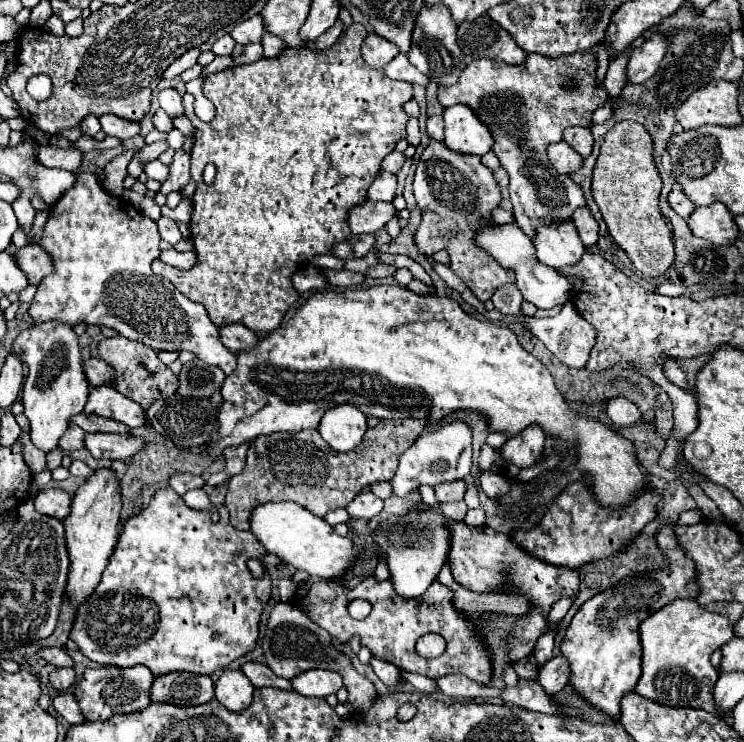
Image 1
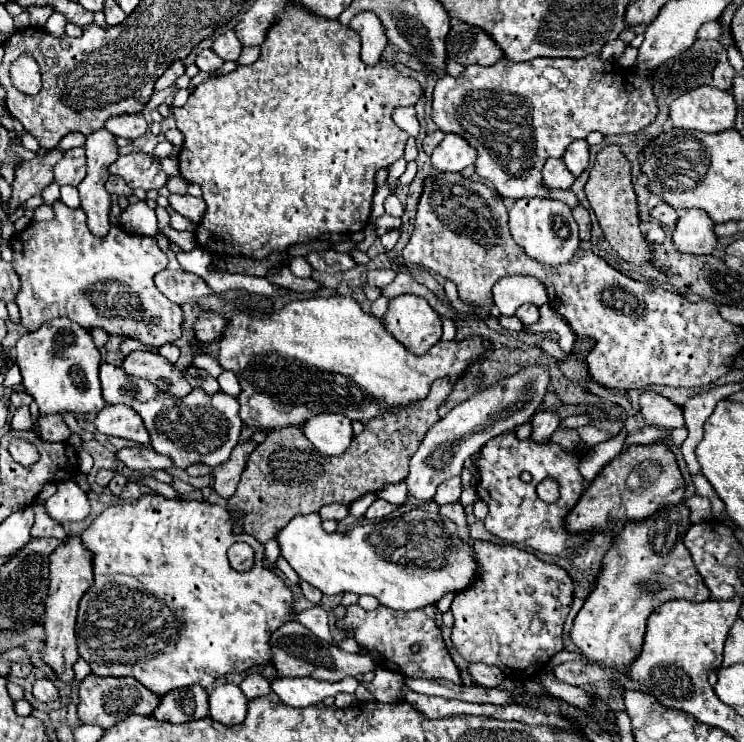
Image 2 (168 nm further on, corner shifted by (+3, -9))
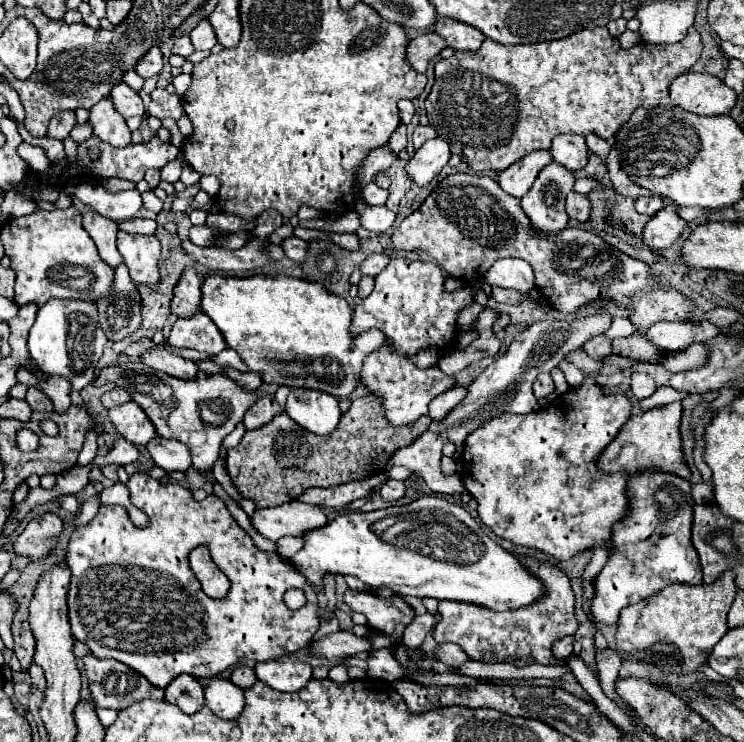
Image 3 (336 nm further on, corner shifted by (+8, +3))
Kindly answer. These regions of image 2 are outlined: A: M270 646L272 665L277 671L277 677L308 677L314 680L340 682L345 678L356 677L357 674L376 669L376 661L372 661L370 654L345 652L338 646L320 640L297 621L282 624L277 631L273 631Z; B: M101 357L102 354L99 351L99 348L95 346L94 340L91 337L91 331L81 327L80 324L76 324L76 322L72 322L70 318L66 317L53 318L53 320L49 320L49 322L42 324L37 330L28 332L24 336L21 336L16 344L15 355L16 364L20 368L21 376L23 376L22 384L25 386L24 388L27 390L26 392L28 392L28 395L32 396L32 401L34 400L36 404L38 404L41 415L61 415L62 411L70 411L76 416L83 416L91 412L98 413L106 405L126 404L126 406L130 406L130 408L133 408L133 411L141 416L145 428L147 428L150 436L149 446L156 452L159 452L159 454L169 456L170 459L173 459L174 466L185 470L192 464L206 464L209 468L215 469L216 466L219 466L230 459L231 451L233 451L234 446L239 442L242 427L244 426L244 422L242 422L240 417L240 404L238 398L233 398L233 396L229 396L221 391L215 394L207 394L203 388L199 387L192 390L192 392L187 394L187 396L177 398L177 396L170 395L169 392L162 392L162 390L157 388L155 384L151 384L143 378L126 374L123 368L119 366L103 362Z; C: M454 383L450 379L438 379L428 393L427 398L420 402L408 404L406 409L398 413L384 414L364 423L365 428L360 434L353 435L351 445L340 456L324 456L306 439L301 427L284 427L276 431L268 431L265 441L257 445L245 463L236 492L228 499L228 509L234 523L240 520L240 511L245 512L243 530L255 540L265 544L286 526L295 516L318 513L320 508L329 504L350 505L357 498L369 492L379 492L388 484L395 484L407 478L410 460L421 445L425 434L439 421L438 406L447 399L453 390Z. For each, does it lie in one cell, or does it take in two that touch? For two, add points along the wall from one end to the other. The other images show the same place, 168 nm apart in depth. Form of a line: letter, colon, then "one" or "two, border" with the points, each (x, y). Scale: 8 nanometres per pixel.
A: one
B: two, border (102, 361), (98, 375), (101, 394), (106, 404)
C: one

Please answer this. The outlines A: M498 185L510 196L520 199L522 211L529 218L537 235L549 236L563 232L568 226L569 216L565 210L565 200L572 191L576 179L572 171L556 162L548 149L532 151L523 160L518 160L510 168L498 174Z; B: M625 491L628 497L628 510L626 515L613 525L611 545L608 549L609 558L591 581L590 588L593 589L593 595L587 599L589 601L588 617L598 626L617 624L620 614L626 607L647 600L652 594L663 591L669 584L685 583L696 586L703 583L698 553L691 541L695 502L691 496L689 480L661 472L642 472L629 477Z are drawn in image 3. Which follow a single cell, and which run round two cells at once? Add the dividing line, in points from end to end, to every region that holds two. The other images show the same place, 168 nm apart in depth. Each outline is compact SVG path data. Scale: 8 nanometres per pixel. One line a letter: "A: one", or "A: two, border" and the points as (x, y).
A: two, border (554, 161), (536, 176), (527, 192), (520, 199)
B: one

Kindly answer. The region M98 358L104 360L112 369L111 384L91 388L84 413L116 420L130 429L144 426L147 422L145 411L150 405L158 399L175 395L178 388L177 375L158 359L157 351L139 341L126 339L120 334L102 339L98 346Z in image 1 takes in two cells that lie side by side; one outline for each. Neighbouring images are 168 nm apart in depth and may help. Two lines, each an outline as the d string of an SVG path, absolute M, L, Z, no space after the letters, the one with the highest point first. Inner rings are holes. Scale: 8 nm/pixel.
M116 334L114 337L102 339L98 346L98 358L112 369L111 385L128 399L142 406L146 411L158 399L167 399L175 395L178 388L177 375L164 365L157 356L157 351L139 341L132 341Z
M111 384L91 388L83 412L116 420L130 429L147 422L142 406L119 393Z

